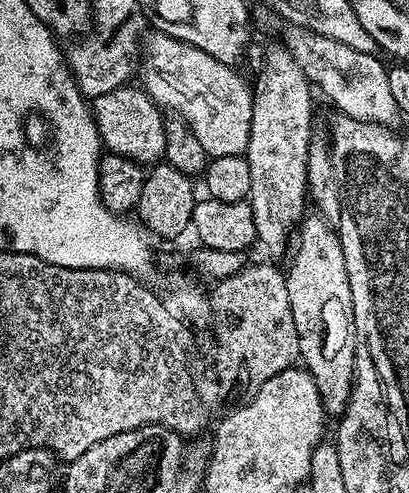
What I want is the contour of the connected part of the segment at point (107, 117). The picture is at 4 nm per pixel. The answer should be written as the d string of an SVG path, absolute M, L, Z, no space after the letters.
M127 86L108 90L108 94L93 97L92 111L102 147L107 153L132 160L139 166L153 166L165 157L164 112L144 88Z

